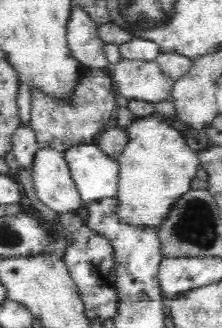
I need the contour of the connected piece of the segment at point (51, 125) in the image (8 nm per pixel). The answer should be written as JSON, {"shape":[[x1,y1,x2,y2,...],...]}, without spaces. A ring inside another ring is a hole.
{"shape":[[84,70,80,84,70,107,61,107,59,103,43,98,43,95,32,95,29,126,35,133,38,149,53,148,64,156,64,152,71,147,97,142,103,126,111,120,111,114,118,106,116,86,111,78,106,79,97,70]]}

